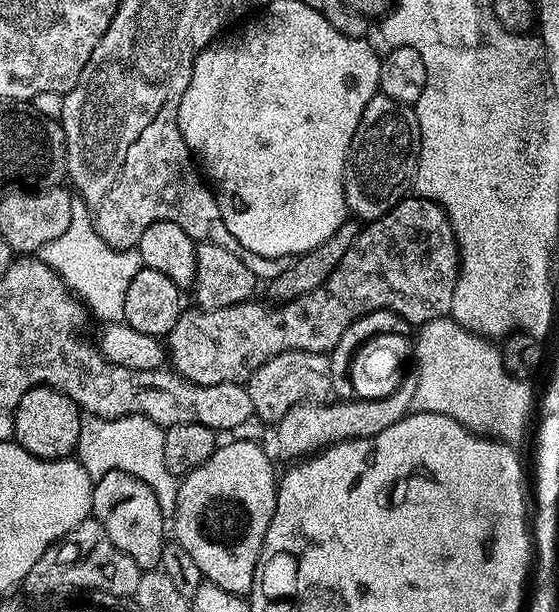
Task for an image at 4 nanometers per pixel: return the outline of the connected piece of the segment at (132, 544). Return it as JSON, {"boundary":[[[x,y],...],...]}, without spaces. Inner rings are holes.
{"boundary":[[[110,471],[95,478],[92,487],[91,516],[106,531],[110,543],[118,547],[141,571],[155,570],[160,564],[160,555],[166,542],[166,514],[158,507],[154,493],[142,479],[126,475],[126,471]]]}

